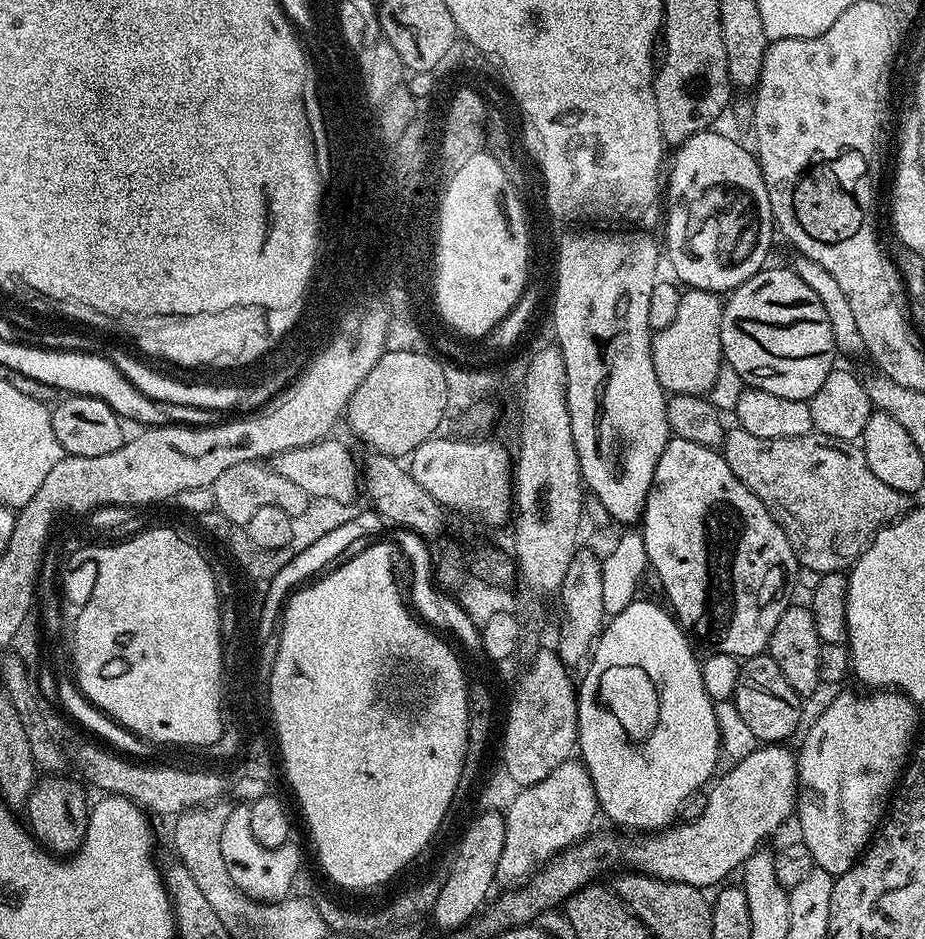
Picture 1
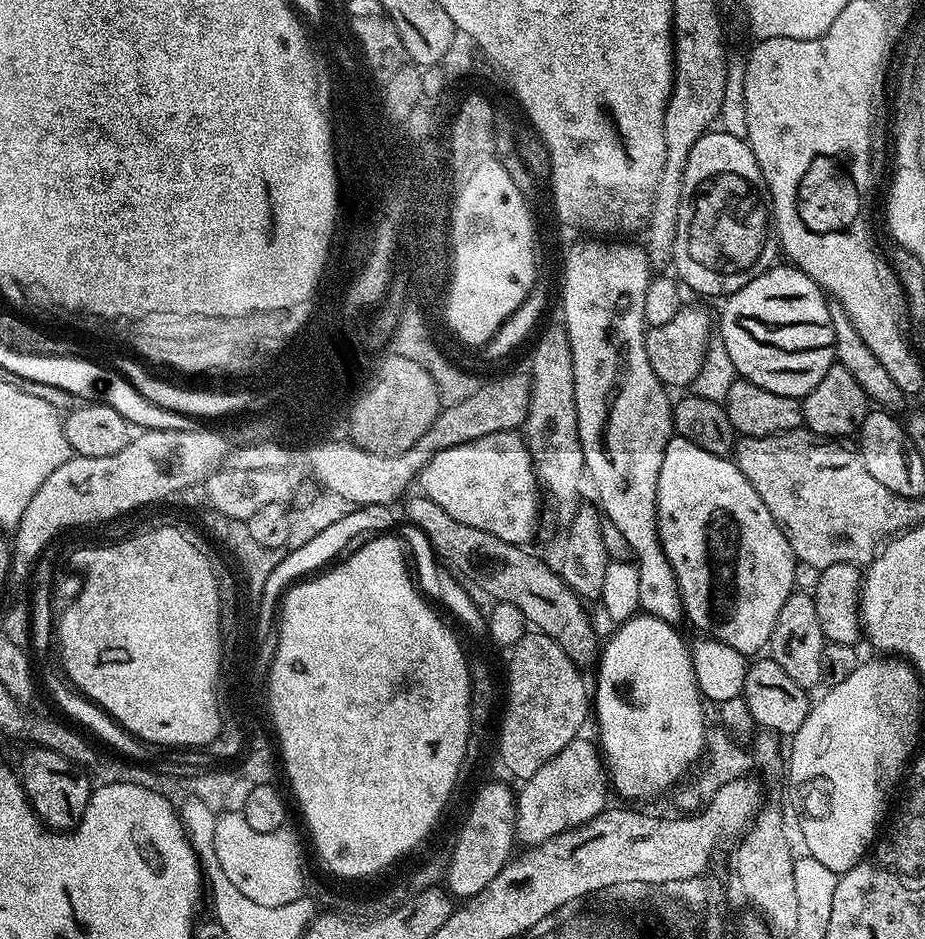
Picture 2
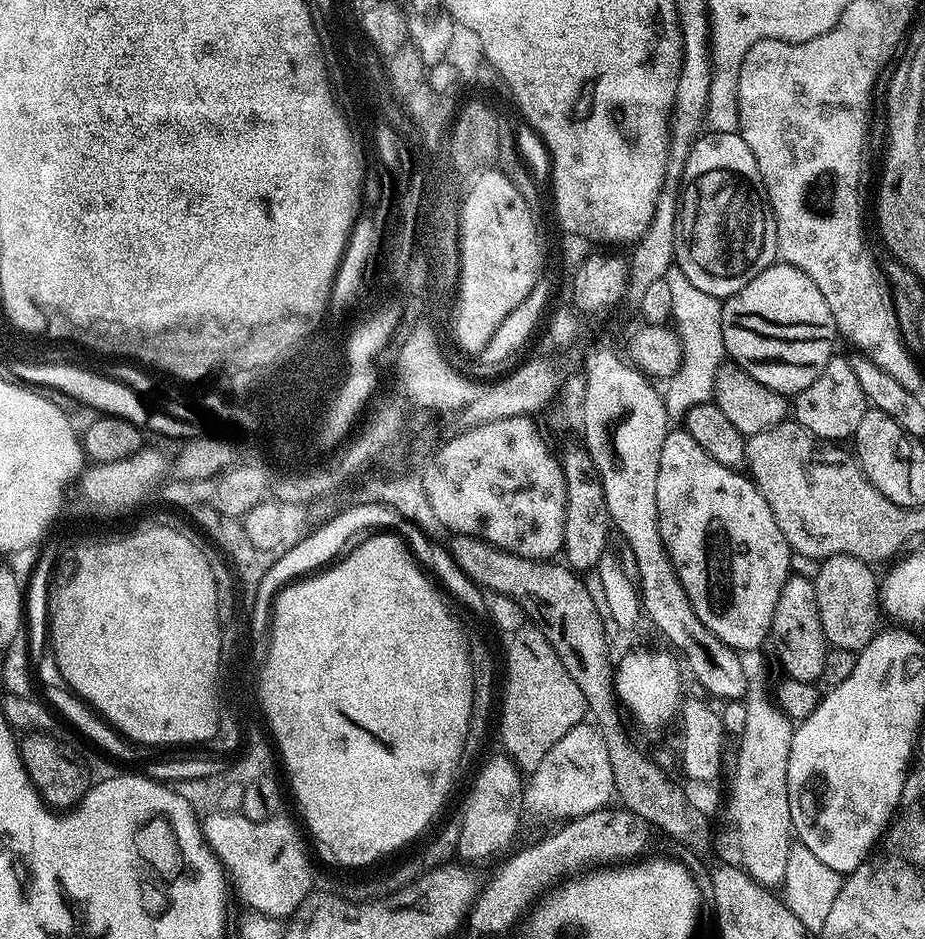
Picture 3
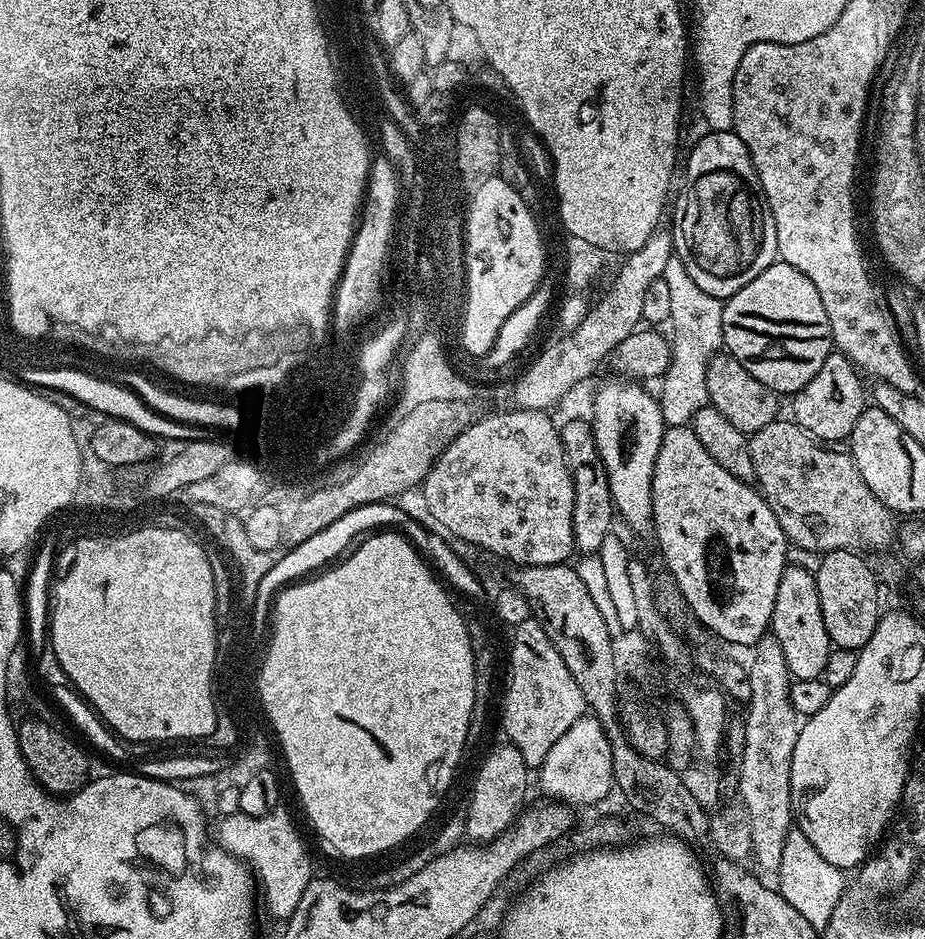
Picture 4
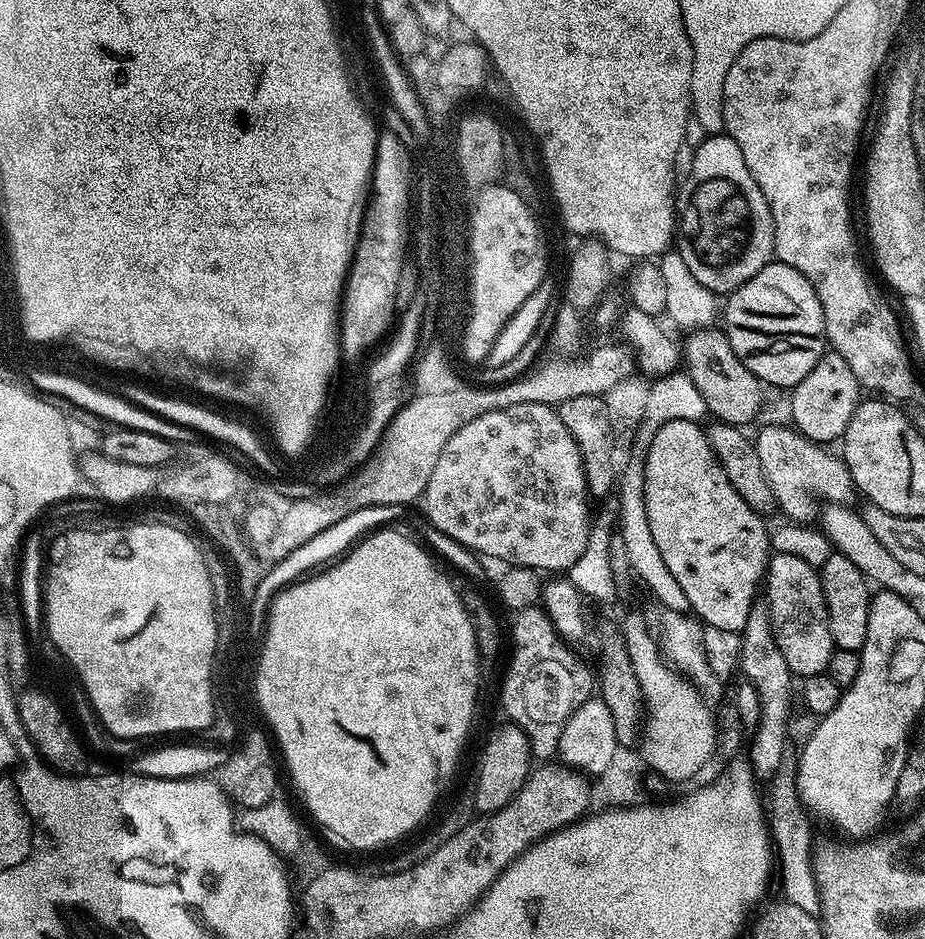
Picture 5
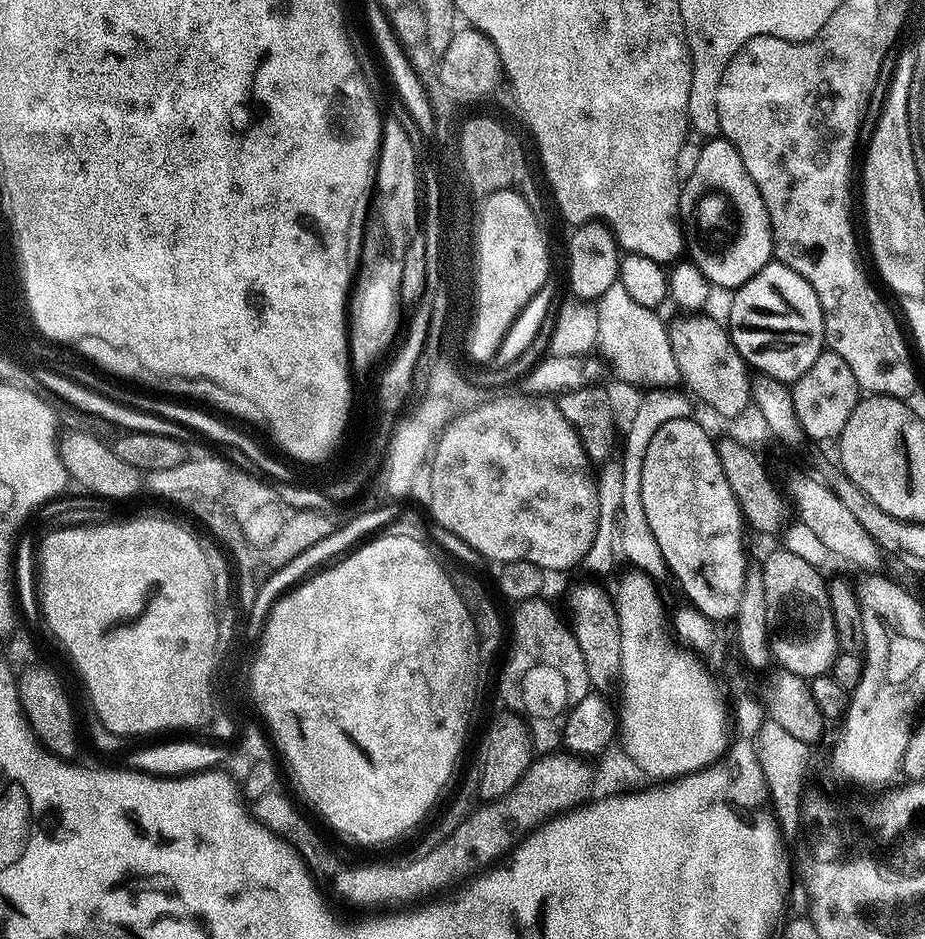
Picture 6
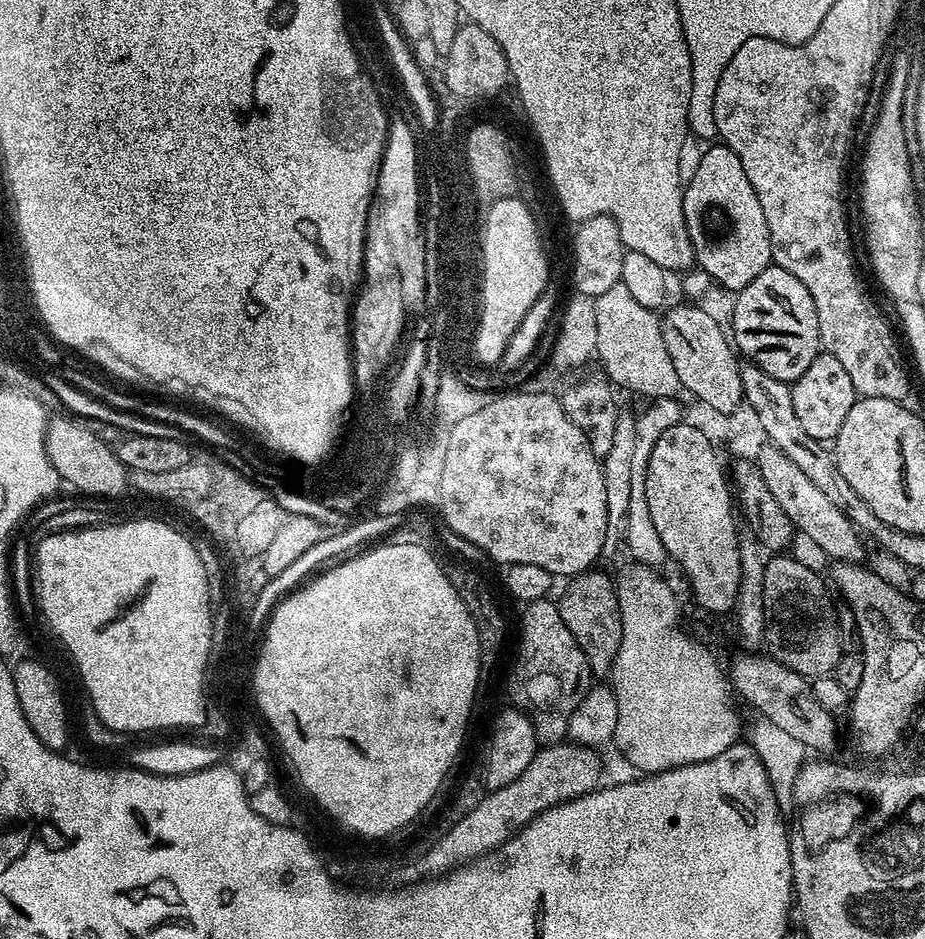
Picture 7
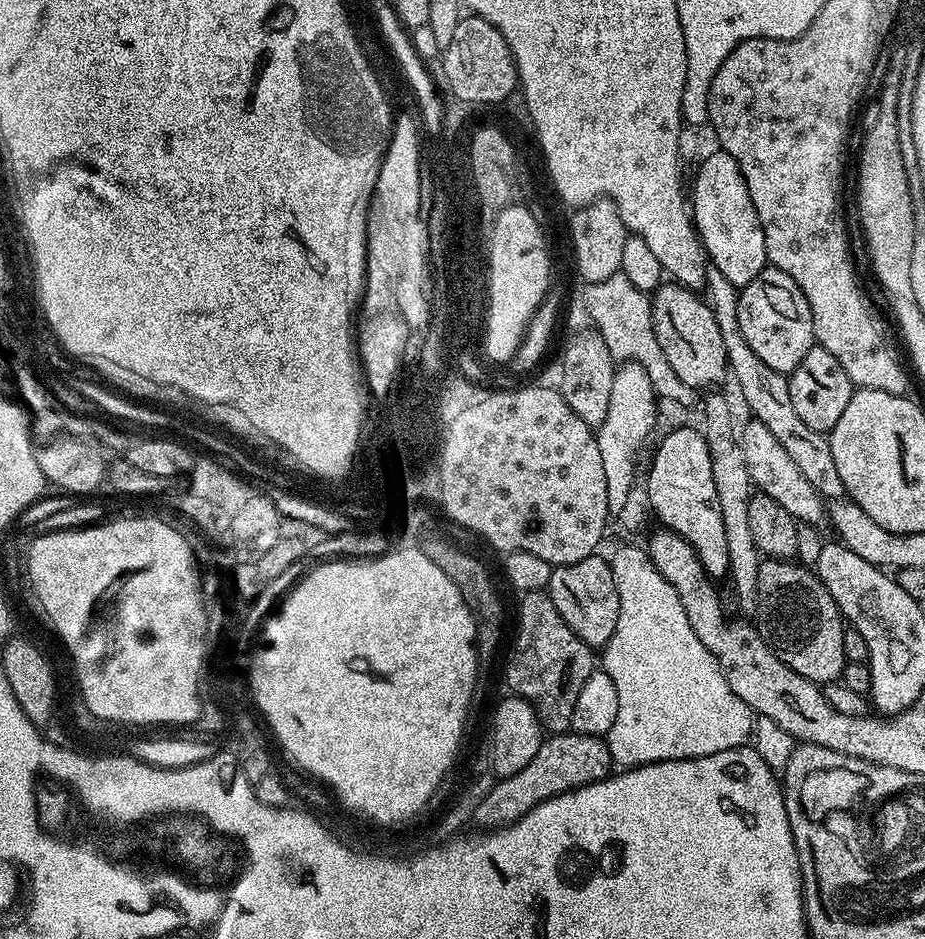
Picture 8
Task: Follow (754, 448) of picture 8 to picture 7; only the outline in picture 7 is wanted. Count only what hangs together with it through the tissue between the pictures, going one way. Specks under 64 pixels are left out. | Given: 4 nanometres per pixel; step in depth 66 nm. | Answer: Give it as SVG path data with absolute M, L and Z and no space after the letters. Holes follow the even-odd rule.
M767 442L758 450L755 462L758 470L762 470L762 478L769 487L770 494L774 494L778 506L786 510L786 518L790 518L796 532L810 534L810 538L814 538L814 542L822 546L822 550L826 550L828 557L835 561L860 562L865 559L864 544L860 541L862 536L852 523L852 519L838 506L834 506L829 498L826 498L826 495L822 494L818 487L814 486L797 466L794 466L793 462L790 462L790 458L782 450Z

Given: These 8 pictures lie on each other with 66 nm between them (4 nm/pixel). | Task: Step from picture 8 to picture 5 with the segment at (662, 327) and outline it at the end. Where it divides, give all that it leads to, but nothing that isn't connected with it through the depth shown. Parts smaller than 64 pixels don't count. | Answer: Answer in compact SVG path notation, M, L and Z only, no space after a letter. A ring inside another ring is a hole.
M711 326L693 333L688 346L683 347L682 354L688 358L686 373L693 380L694 386L705 400L709 413L722 424L748 426L755 416L761 415L766 401L766 388L762 381L734 354L728 337L719 327Z

